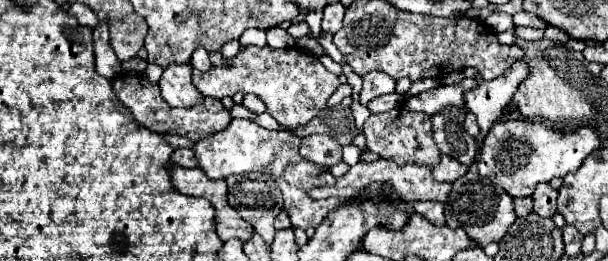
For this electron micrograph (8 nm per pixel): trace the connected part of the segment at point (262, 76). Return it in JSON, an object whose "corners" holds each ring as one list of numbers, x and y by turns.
{"corners":[[268,45,240,47,238,55,230,59,228,65,230,67,212,67,212,71,206,73,194,69,192,83,202,95,214,99,232,97,236,91,254,93,264,101,266,111,278,121,278,125,286,129,308,125,340,85,340,79,334,73,330,73,318,61,318,57,304,53,296,47,288,49,272,49]]}

